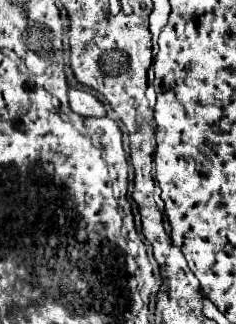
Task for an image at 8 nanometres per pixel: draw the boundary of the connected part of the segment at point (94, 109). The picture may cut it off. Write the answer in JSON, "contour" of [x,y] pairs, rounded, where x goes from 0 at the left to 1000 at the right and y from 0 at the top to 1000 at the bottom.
{"contour":[[[292,275],[292,324],[343,361],[436,361],[445,355],[436,318],[403,293],[343,281],[343,275]]]}

